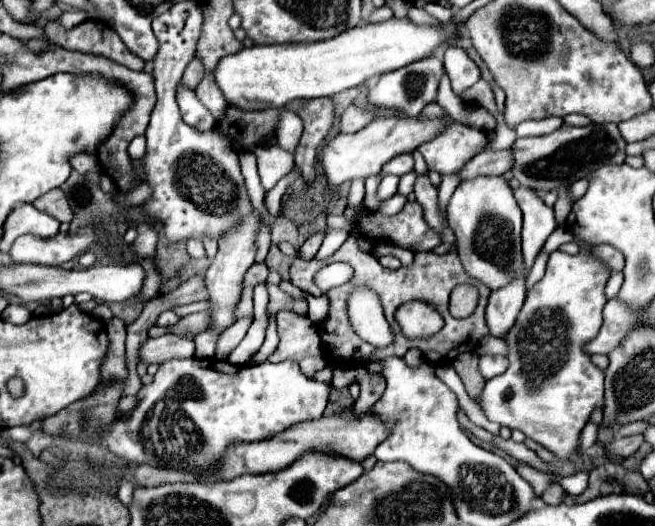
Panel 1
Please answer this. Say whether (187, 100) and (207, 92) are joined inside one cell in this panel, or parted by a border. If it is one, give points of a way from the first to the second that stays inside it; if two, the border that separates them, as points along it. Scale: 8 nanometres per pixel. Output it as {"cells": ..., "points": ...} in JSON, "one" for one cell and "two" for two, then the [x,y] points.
{"cells":"two","points":[[195,90],[201,103],[208,108],[213,114],[213,119],[217,121]]}

